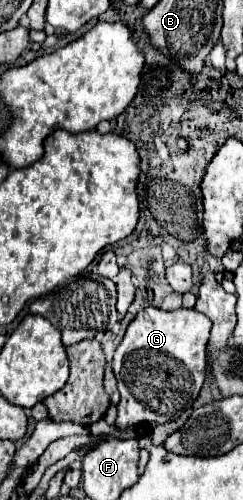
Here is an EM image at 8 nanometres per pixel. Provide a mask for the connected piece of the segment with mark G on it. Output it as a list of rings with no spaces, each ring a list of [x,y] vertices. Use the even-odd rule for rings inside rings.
[[[148,306],[136,314],[114,352],[112,366],[120,390],[116,428],[128,428],[142,422],[168,424],[192,406],[206,376],[210,326],[212,322],[208,316],[188,308],[164,312]]]

